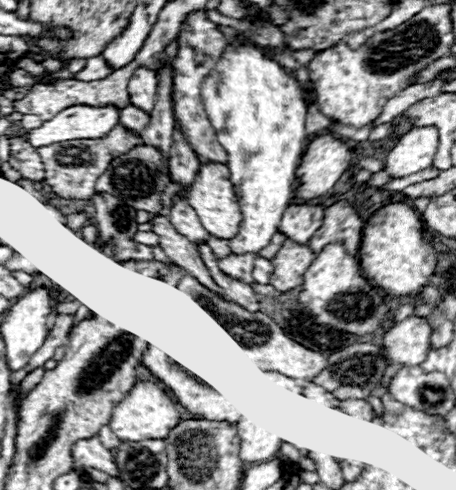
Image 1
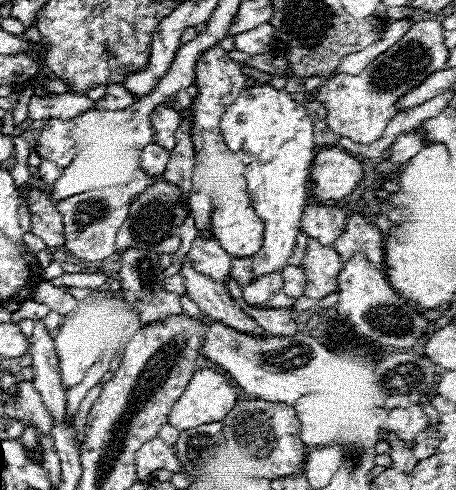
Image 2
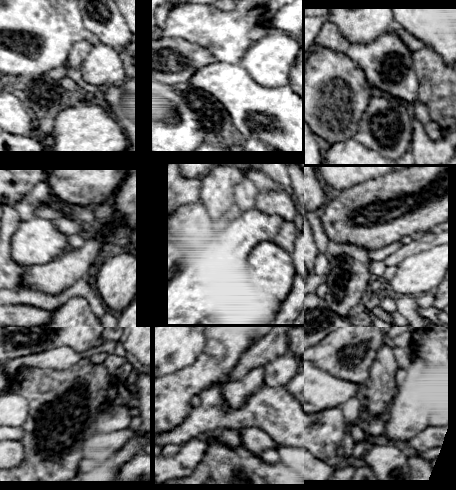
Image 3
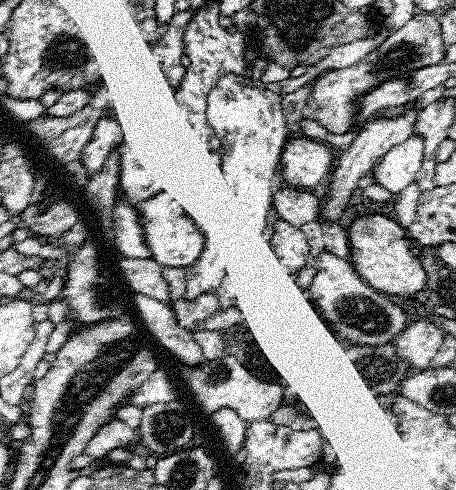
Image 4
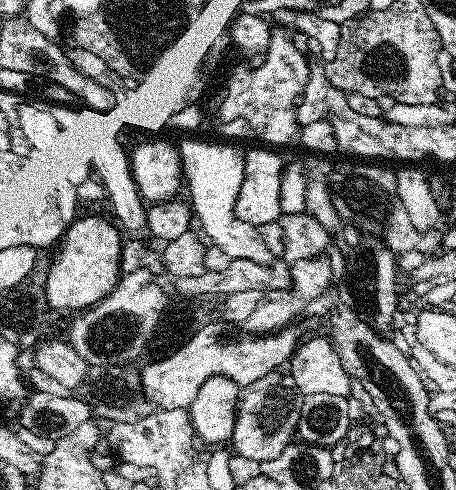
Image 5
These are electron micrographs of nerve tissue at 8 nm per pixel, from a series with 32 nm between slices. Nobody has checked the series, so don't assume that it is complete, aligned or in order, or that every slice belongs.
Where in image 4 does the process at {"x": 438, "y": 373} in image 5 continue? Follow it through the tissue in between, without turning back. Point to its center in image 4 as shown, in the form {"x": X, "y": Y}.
{"x": 11, "y": 388}

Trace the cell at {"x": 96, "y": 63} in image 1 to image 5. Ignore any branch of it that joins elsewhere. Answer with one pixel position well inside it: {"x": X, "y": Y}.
{"x": 367, "y": 108}

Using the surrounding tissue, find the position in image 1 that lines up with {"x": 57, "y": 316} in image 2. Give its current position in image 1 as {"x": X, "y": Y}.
{"x": 4, "y": 300}

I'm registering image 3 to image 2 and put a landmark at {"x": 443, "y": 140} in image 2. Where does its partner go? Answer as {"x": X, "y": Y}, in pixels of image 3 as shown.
{"x": 15, "y": 260}

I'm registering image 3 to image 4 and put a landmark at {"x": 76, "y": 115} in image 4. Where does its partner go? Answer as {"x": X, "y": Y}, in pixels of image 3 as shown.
{"x": 252, "y": 423}

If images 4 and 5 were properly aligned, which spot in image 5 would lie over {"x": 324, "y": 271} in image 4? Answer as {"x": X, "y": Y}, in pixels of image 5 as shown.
{"x": 150, "y": 283}

